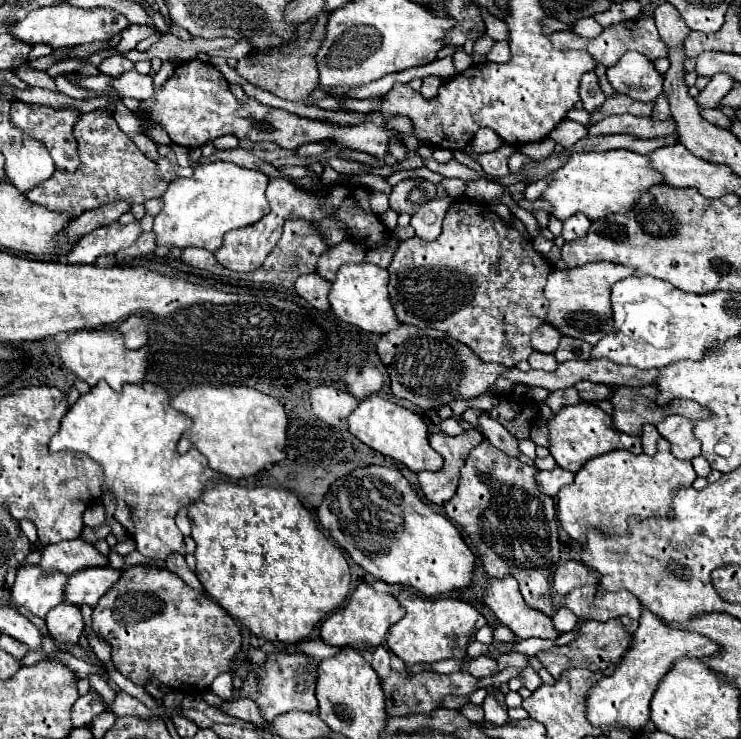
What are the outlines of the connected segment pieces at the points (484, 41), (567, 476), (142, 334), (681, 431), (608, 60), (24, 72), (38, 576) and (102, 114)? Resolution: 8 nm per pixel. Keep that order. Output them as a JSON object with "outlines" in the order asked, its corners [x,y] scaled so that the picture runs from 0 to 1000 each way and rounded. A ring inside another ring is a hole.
{"outlines":[[[[655,46],[655,49],[649,49],[649,51],[641,57],[641,62],[638,62],[638,73],[649,73],[649,76],[655,76],[655,73],[663,68],[665,60],[668,60],[668,54],[660,51],[660,49]]],[[[752,631],[752,633],[744,636],[744,639],[733,639],[733,636],[730,636],[730,639],[722,644],[722,652],[725,652],[727,663],[733,663],[733,668],[749,674],[757,658],[773,652],[773,641]]],[[[177,428],[169,436],[158,441],[158,447],[166,452],[169,468],[177,474],[188,474],[198,465],[198,438],[190,428]]],[[[900,563],[887,574],[887,582],[906,598],[906,612],[916,622],[933,622],[946,614],[946,601],[935,590],[935,568],[922,563]]],[[[870,22],[865,27],[849,27],[849,30],[833,30],[833,32],[825,32],[819,35],[808,49],[803,51],[784,51],[781,46],[765,41],[765,43],[746,43],[744,46],[744,57],[749,65],[754,68],[792,68],[808,87],[814,89],[827,89],[846,68],[857,68],[857,70],[865,70],[870,73],[873,78],[879,81],[887,81],[887,78],[900,78],[900,60],[889,51],[889,43],[884,38],[884,27],[879,22]]],[[[26,89],[23,95],[20,95],[20,100],[23,100],[23,106],[28,106],[34,114],[39,114],[39,116],[53,116],[53,119],[63,119],[63,122],[77,122],[74,119],[74,111],[72,111],[72,106],[66,106],[61,97],[55,97],[55,95],[42,95],[39,89]]],[[[31,766],[23,771],[15,812],[20,815],[20,823],[34,823],[47,834],[61,836],[74,817],[85,815],[88,788],[88,777],[58,777],[53,766]]],[[[126,149],[109,154],[101,168],[101,187],[107,195],[109,225],[101,235],[74,230],[74,235],[36,260],[36,271],[61,279],[72,287],[88,287],[93,295],[104,295],[117,284],[128,284],[139,276],[171,271],[174,276],[193,276],[204,268],[215,268],[225,246],[212,238],[212,222],[188,206],[188,200],[161,176],[144,149]]]]}

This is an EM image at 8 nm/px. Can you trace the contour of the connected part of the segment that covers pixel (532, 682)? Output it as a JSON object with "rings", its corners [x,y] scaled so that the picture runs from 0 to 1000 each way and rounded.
{"rings":[[[709,901],[709,904],[700,904],[700,915],[698,915],[703,923],[706,923],[706,928],[709,931],[714,931],[717,936],[719,934],[725,934],[733,923],[730,923],[730,917],[727,917],[727,912],[717,904],[717,901]]]}

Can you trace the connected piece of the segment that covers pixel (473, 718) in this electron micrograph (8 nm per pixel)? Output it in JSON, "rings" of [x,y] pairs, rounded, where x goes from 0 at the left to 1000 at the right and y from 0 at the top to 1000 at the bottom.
{"rings":[[[632,951],[621,962],[636,977],[646,978],[653,974],[653,962],[650,955]]]}

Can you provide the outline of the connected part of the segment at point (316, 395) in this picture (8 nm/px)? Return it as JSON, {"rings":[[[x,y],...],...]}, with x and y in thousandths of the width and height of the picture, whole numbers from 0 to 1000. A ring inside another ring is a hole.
{"rings":[[[428,522],[428,525],[417,530],[422,560],[444,576],[463,576],[466,566],[479,555],[482,541],[471,530],[447,522]]]}

